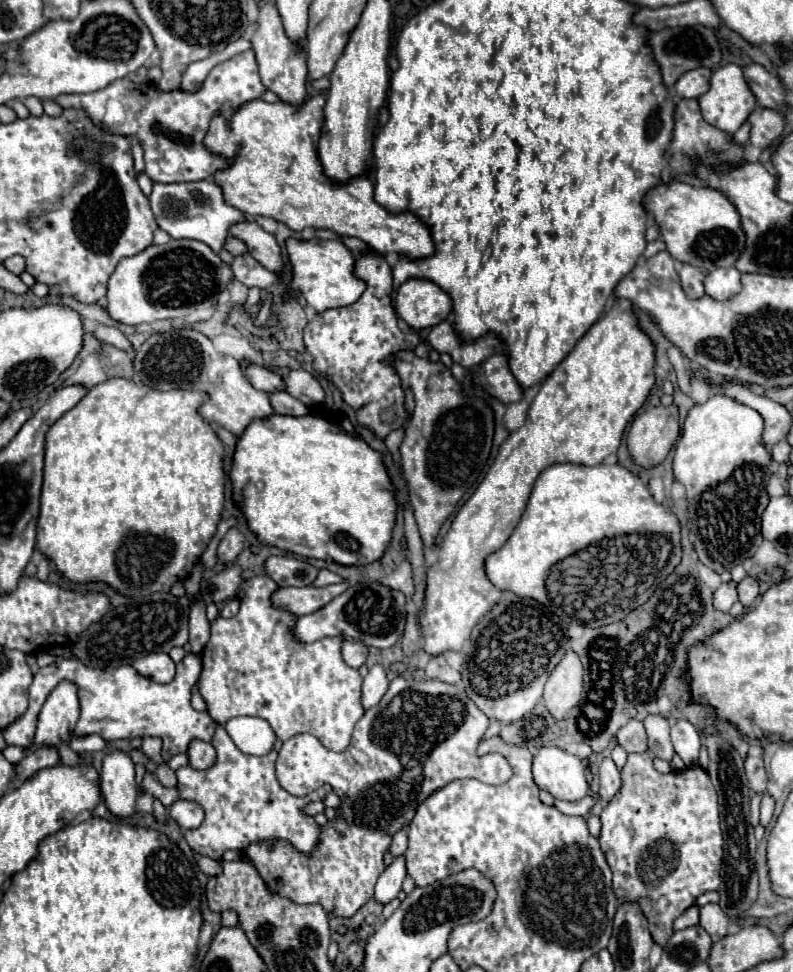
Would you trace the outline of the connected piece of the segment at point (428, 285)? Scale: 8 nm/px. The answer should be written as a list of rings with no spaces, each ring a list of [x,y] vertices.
[[[410,278],[396,292],[396,316],[414,330],[428,330],[452,312],[450,296],[430,280]]]

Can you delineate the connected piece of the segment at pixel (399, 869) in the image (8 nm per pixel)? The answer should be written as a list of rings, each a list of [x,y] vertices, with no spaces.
[[[404,856],[394,858],[392,864],[380,874],[376,888],[374,888],[374,900],[380,904],[388,904],[394,900],[402,888],[402,880],[406,876],[406,866],[404,866]]]

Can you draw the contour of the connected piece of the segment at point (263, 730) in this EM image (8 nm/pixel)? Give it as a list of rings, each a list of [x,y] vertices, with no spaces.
[[[238,716],[226,724],[228,734],[232,736],[238,750],[244,754],[262,756],[268,754],[276,742],[276,736],[266,720],[252,716]]]

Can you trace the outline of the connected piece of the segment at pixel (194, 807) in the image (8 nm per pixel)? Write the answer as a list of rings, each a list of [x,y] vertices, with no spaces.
[[[176,800],[172,806],[170,806],[170,818],[184,830],[190,830],[190,828],[198,828],[204,820],[204,810],[196,804],[196,802],[190,802],[190,800]]]

